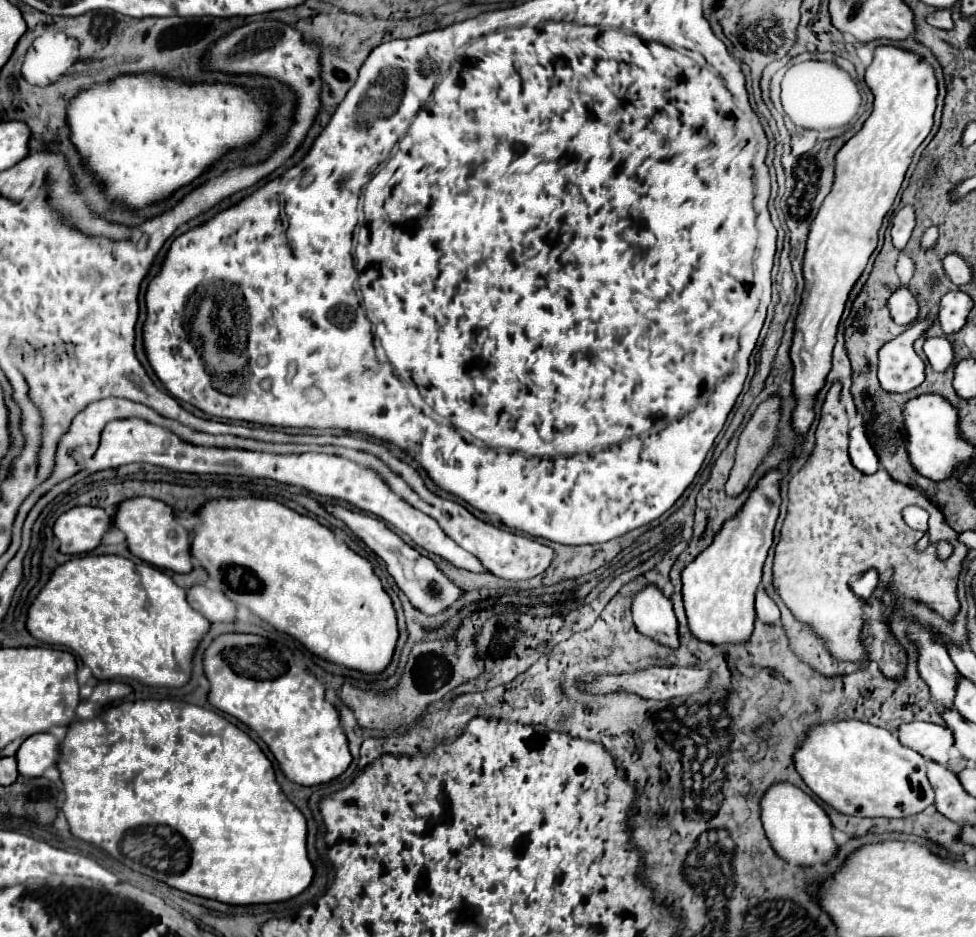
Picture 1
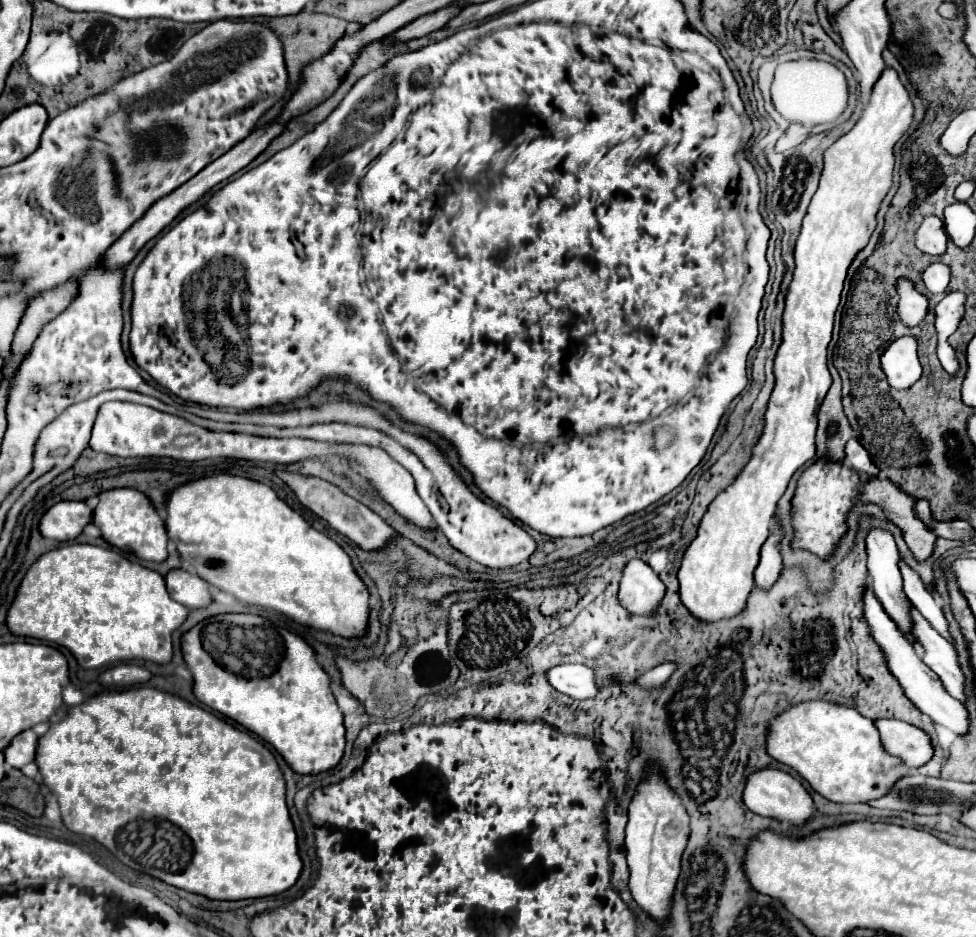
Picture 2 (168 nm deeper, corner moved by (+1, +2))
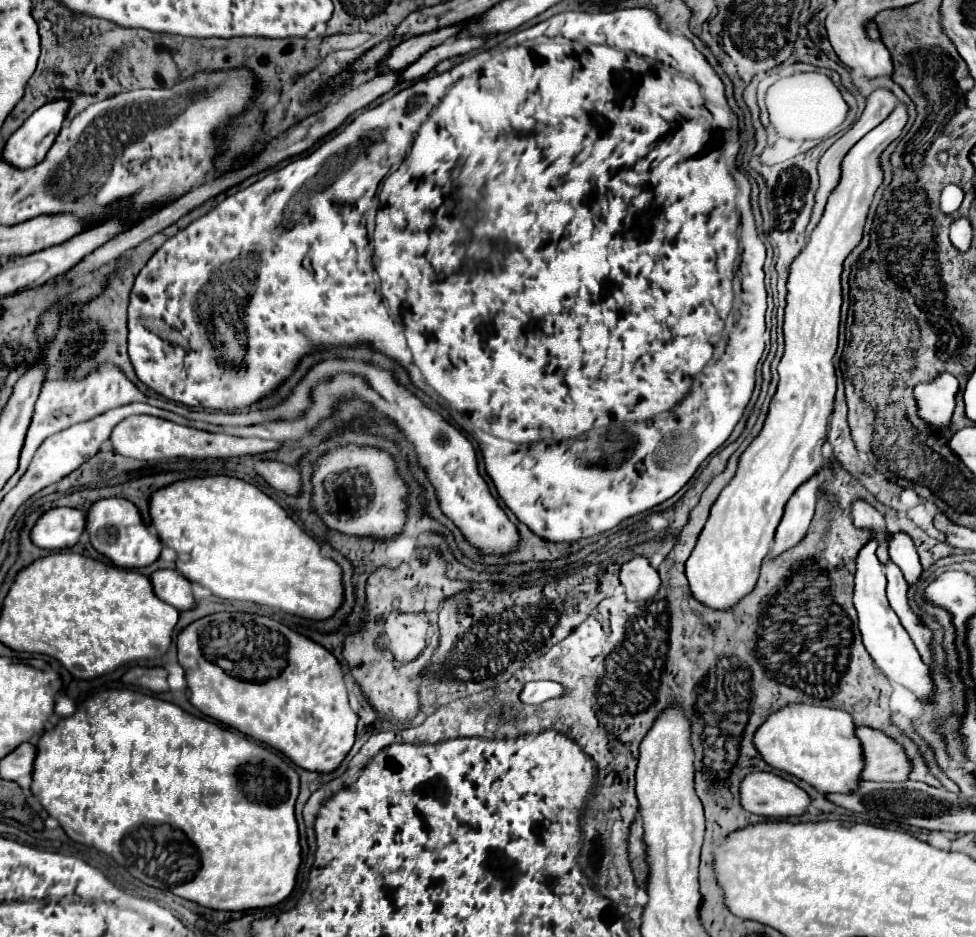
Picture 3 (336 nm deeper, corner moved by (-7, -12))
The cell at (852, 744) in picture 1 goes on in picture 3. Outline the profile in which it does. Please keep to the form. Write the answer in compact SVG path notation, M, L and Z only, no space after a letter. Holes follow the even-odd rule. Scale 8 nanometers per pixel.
M786 704L768 714L754 732L752 742L766 764L806 780L818 792L852 792L864 768L864 754L852 730L854 722L844 710L814 704Z

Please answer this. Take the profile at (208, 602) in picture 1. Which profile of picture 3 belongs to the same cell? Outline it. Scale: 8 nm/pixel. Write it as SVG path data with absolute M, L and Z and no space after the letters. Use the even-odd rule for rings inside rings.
M156 570L150 576L150 582L154 594L160 600L172 604L176 610L190 610L196 606L190 582L184 576L180 576L178 570Z

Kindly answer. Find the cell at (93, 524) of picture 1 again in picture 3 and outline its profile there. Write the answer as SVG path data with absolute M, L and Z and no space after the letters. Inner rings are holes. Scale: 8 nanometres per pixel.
M50 508L30 530L30 540L38 548L66 550L72 548L84 532L86 516L76 508Z

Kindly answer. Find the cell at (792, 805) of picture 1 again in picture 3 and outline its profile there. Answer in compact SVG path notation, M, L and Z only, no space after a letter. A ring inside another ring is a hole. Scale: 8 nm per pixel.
M752 772L740 782L740 804L756 816L788 818L804 814L810 796L772 772Z

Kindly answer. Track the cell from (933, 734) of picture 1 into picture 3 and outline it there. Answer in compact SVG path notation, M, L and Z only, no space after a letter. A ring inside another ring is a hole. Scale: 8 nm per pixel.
M856 726L854 734L864 752L864 770L860 774L862 780L902 782L908 778L910 762L892 738L866 726Z

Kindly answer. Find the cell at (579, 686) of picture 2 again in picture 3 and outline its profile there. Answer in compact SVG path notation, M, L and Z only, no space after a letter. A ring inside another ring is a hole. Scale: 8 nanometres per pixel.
M526 682L520 692L520 700L524 704L542 704L544 700L558 698L562 694L564 686L560 686L558 682Z

